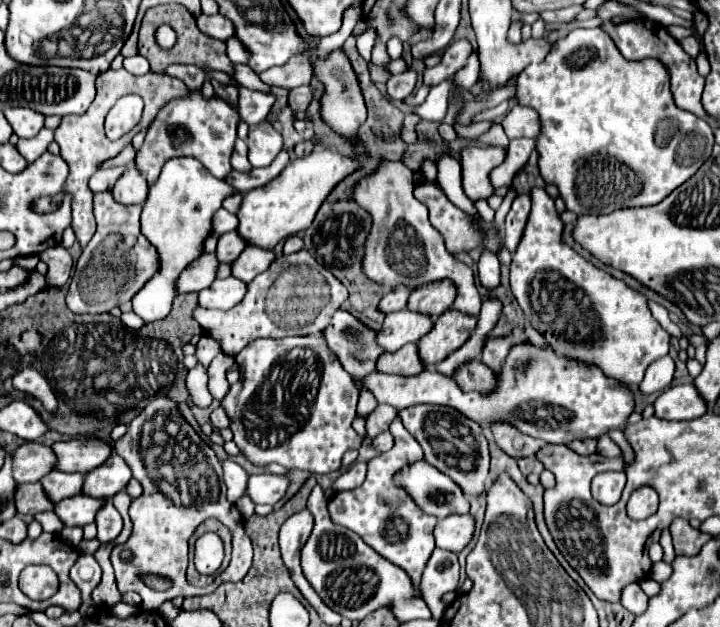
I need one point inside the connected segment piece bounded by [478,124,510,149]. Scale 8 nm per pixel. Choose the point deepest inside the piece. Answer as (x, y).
(495, 136)

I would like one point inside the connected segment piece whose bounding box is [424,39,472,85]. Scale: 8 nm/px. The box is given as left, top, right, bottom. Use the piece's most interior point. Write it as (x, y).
(455, 55)

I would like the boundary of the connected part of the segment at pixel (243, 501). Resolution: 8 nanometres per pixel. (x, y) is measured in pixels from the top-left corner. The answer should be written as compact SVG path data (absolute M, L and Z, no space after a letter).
M244 495L244 497L240 497L240 499L236 501L236 509L240 511L240 515L242 515L244 519L248 519L248 517L254 513L254 503L250 501L248 495Z

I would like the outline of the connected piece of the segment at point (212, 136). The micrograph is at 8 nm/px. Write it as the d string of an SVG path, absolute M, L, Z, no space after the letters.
M188 91L184 97L178 97L176 101L170 101L164 109L160 109L156 119L148 125L144 145L136 155L136 167L146 177L148 185L152 185L158 179L162 165L170 157L192 155L214 177L224 179L226 173L232 169L230 153L236 141L238 121L240 121L238 111L218 95L212 95L210 99L206 99L202 91Z

